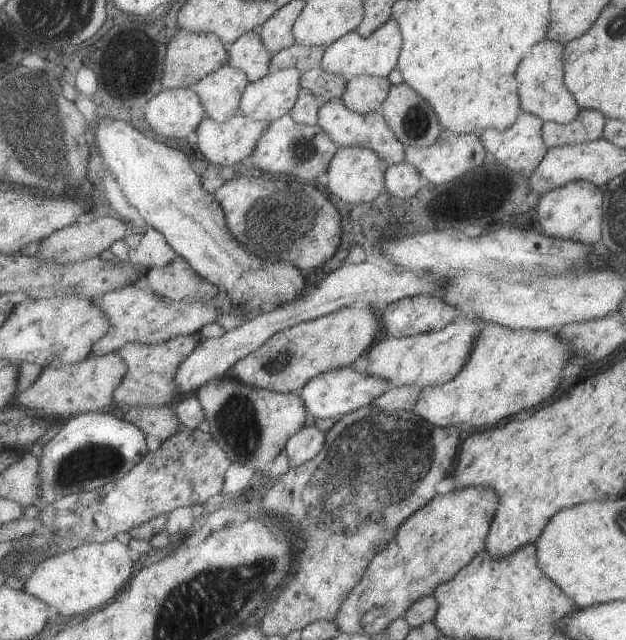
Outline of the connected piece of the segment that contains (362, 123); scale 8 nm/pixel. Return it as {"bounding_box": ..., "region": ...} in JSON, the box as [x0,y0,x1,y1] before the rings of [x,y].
{"bounding_box":[319,98,407,166],"region":[[[342,98],[323,101],[319,111],[319,124],[338,145],[367,147],[380,154],[386,166],[406,162],[407,147],[396,137],[382,111],[361,114],[348,109]]]}

